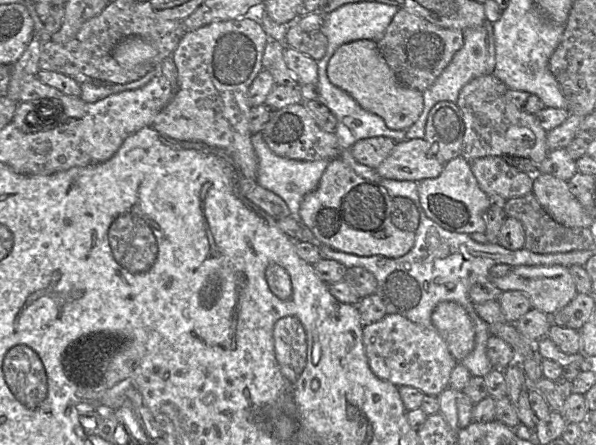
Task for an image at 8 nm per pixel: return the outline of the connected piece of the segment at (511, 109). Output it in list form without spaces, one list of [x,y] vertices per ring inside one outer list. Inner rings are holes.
[[[494,74],[492,75],[484,75],[479,76],[468,82],[460,91],[458,100],[456,104],[458,105],[459,109],[462,112],[463,120],[465,123],[465,134],[462,142],[462,149],[461,149],[461,157],[463,157],[467,161],[472,161],[477,158],[483,158],[487,156],[518,156],[524,157],[532,160],[536,165],[542,163],[542,161],[547,157],[548,153],[550,152],[547,146],[547,131],[545,131],[542,126],[540,125],[536,115],[530,114],[524,111],[519,110],[514,104],[510,103],[506,99],[506,92],[510,90],[507,86],[501,82]]]

